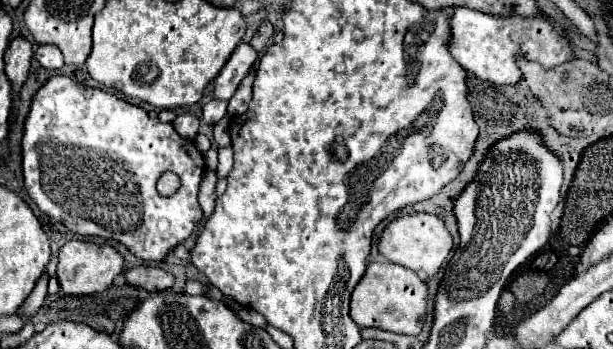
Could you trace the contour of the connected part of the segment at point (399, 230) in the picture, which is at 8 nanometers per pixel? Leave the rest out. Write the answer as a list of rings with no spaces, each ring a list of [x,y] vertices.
[[[422,212],[392,220],[386,226],[386,230],[382,232],[382,238],[378,242],[378,250],[386,260],[400,264],[408,270],[416,270],[416,274],[420,274],[422,278],[432,278],[440,270],[440,266],[448,258],[452,246],[454,246],[454,240],[452,240],[446,224],[438,216],[422,214]]]

